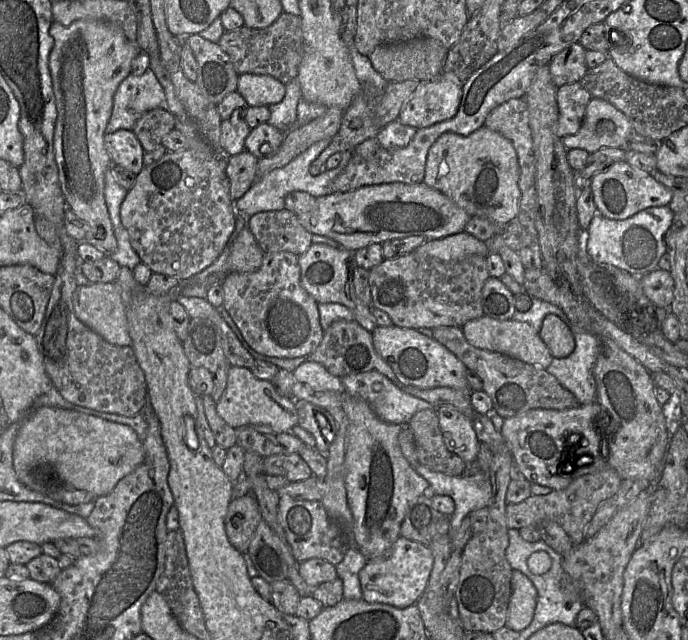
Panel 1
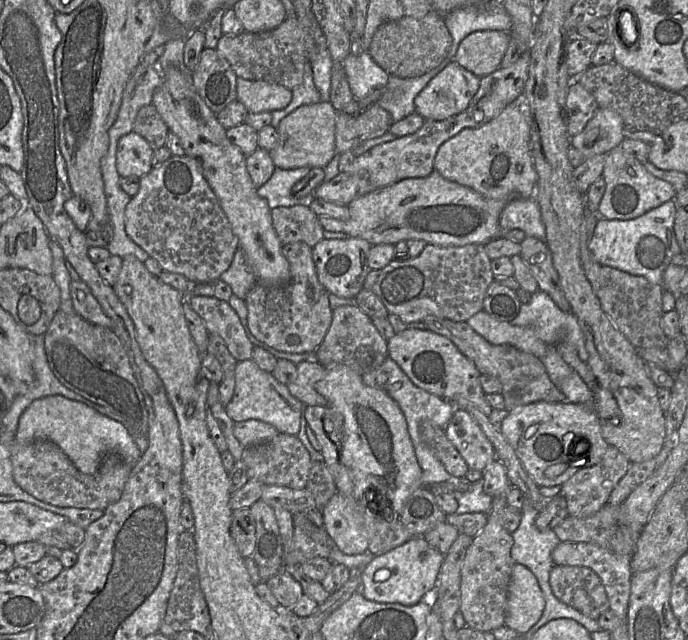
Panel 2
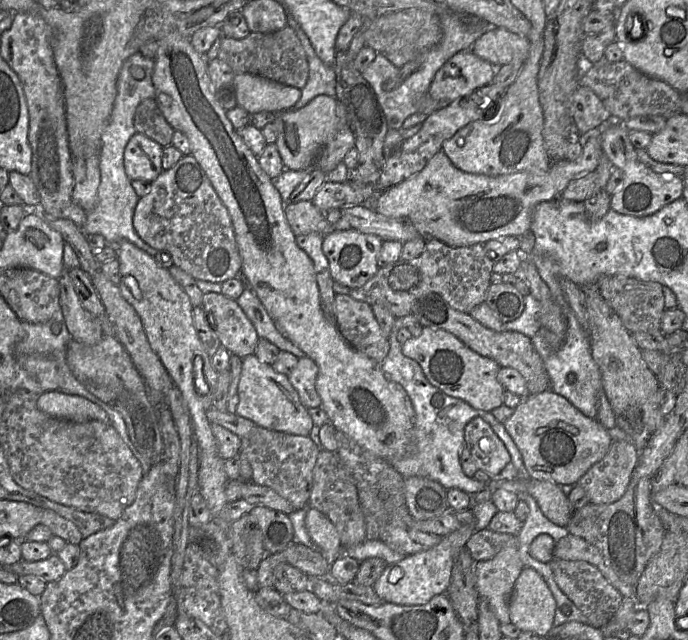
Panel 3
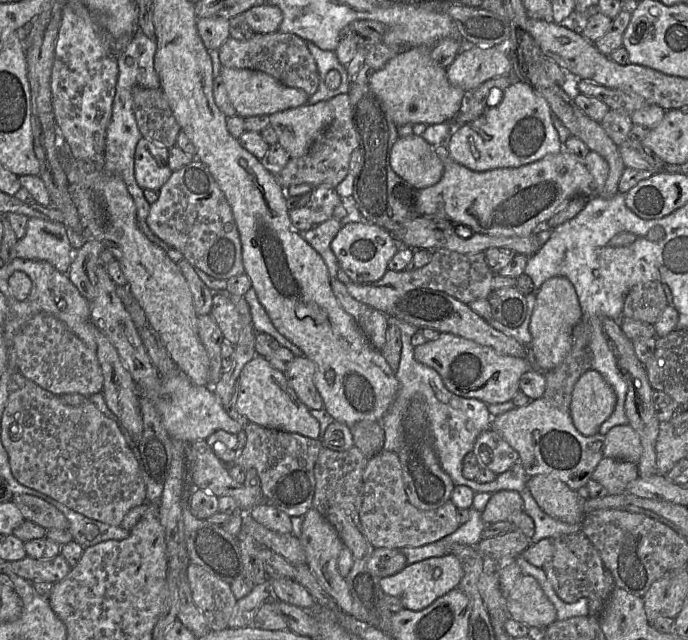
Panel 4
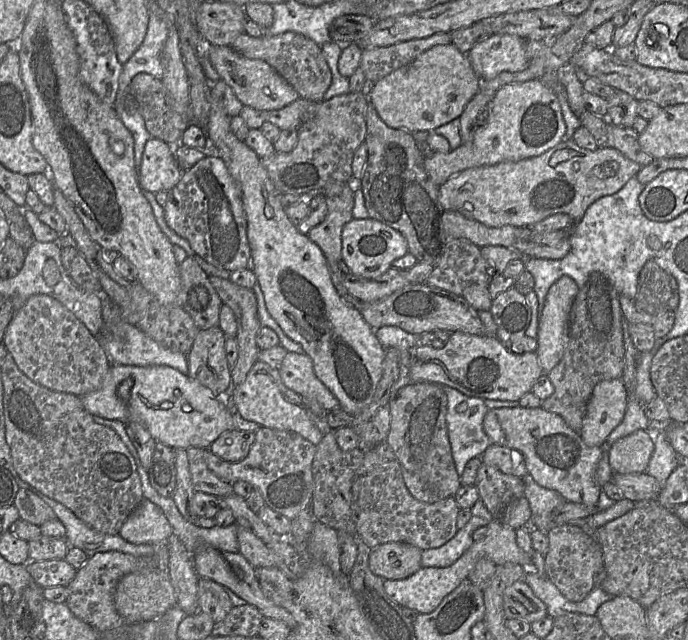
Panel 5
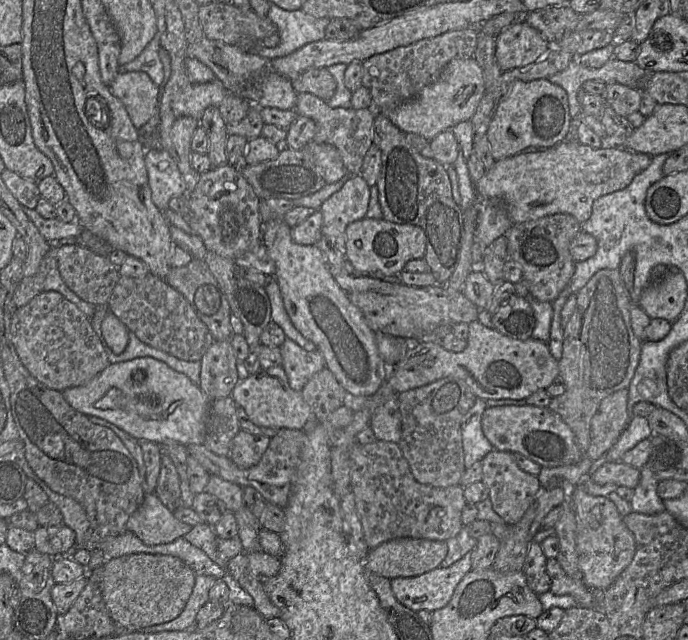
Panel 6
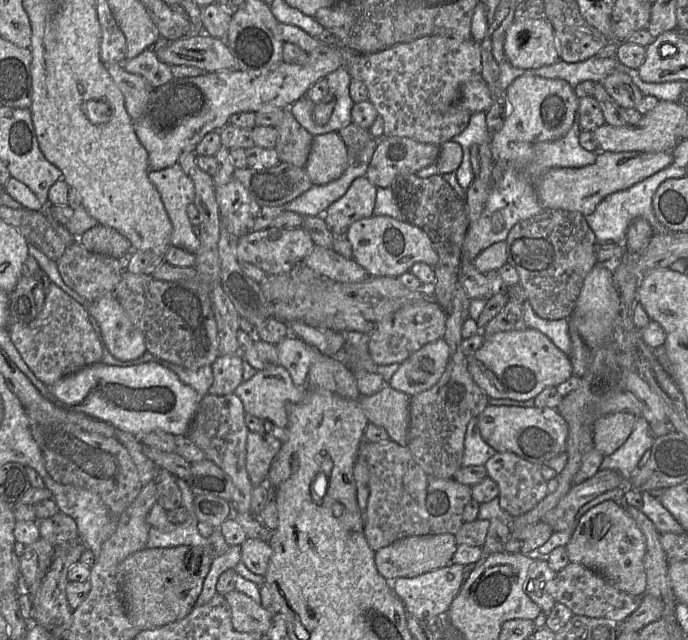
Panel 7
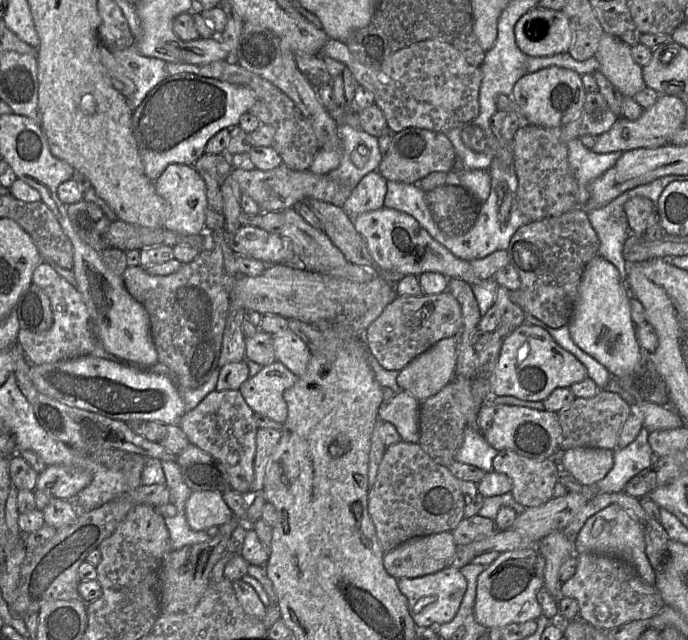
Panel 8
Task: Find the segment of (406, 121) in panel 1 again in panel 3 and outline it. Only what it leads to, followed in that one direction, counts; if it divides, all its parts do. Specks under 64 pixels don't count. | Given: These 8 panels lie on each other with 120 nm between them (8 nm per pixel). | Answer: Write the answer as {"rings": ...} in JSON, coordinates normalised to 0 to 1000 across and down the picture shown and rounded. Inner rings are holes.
{"rings":[[[685,77],[670,80],[632,116],[622,147],[640,164],[651,164],[715,130],[721,109]]]}

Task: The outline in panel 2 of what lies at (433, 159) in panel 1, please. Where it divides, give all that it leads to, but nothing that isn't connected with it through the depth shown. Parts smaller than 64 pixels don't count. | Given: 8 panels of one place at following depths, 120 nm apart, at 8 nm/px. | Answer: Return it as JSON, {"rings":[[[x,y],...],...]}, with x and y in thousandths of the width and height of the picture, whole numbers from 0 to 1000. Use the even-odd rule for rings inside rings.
{"rings":[[[760,144],[711,191],[693,200],[676,200],[647,220],[635,234],[631,266],[650,281],[679,291],[708,309],[741,316],[776,308],[782,273],[770,239],[772,195],[772,170]]]}

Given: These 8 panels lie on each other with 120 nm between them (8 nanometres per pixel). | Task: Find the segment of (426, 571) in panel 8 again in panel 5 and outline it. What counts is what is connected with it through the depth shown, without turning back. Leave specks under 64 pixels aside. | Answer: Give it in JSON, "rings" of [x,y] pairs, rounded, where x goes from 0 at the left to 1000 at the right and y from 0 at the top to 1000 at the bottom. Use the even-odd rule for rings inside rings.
{"rings":[[[564,847],[539,856],[536,888],[560,905],[589,905],[612,888],[613,861],[587,847]]]}

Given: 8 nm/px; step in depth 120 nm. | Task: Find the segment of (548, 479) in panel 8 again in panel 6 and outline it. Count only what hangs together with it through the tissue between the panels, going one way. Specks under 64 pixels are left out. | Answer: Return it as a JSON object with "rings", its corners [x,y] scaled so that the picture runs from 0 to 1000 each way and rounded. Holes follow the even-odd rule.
{"rings":[[[717,702],[701,719],[701,753],[711,766],[717,797],[738,820],[750,819],[763,803],[779,775],[788,767],[782,745],[751,727],[747,709]]]}

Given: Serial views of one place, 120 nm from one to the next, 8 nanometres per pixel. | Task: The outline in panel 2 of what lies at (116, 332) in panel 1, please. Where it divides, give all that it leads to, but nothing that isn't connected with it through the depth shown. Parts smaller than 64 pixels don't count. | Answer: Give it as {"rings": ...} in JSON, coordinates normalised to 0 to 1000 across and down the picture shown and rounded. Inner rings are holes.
{"rings":[[[103,438],[102,458],[106,480],[116,495],[134,506],[161,513],[160,497],[153,491],[124,441]]]}

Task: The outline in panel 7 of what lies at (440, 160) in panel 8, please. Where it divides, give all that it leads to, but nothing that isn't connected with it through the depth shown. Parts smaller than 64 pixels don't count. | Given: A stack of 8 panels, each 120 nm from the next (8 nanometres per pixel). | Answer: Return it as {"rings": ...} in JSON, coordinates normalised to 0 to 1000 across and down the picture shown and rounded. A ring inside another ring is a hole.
{"rings":[[[557,213],[548,222],[531,275],[547,292],[568,294],[577,275],[606,272],[632,256],[640,228],[593,214]]]}

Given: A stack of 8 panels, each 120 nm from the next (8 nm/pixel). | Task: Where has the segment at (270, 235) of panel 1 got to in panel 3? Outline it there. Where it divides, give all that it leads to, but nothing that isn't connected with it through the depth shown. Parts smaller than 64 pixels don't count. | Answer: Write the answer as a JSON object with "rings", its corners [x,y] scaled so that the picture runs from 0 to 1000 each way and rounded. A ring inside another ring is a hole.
{"rings":[[[453,314],[417,317],[413,322],[413,333],[430,370],[453,363],[469,367],[484,363],[484,353],[472,342],[471,331],[464,328]]]}

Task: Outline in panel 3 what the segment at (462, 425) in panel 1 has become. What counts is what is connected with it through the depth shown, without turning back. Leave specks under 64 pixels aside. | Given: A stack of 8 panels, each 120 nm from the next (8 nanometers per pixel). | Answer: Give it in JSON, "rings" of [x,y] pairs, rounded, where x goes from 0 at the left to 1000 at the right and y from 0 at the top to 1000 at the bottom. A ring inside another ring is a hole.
{"rings":[[[699,650],[679,661],[674,689],[695,734],[708,738],[714,747],[724,745],[743,720],[733,692]]]}

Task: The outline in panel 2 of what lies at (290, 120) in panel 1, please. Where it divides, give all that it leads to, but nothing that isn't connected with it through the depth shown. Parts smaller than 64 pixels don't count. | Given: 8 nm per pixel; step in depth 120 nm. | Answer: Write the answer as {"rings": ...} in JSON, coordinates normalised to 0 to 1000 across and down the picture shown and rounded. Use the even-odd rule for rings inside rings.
{"rings":[[[449,97],[443,100],[442,117],[438,130],[423,139],[423,142],[423,159],[411,170],[394,175],[395,188],[392,195],[398,200],[404,198],[407,189],[414,181],[424,177],[436,166],[456,163],[467,158],[465,145],[455,127],[453,103]]]}

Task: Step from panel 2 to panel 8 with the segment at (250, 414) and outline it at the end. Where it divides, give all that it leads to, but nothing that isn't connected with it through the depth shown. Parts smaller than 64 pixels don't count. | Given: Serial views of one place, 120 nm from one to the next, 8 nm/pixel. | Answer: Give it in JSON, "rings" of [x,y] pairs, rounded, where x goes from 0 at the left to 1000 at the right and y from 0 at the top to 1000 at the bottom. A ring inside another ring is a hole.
{"rings":[[[401,563],[358,594],[347,613],[371,645],[411,663],[419,648],[411,614],[432,594],[433,589],[426,581]]]}

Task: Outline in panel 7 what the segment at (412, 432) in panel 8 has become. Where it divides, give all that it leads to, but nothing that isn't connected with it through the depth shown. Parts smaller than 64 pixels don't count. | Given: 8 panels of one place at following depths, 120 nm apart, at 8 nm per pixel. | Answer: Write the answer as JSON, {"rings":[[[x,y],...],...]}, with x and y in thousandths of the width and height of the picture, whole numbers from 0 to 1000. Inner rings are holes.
{"rings":[[[561,600],[542,617],[522,622],[535,659],[557,667],[565,684],[583,697],[593,695],[596,619]]]}

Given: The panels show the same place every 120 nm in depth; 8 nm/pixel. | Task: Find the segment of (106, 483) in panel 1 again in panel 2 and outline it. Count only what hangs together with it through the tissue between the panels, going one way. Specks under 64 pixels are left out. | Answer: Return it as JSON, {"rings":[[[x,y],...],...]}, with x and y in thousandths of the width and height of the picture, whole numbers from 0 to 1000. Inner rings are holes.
{"rings":[[[90,617],[52,623],[31,648],[22,689],[44,692],[52,688],[71,688],[80,692],[109,730],[126,742],[140,739],[157,709],[169,709],[189,728],[195,728],[205,714],[202,700],[174,659],[148,648],[116,627]]]}

